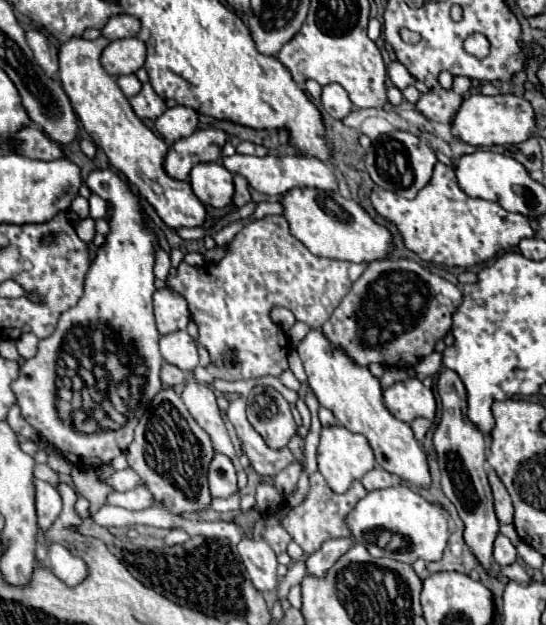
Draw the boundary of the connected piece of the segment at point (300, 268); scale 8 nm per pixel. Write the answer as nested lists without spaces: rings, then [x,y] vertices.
[[[267,215],[247,223],[229,243],[227,255],[217,265],[191,267],[181,261],[177,275],[169,275],[165,283],[187,299],[191,319],[199,329],[199,345],[211,355],[207,369],[199,367],[193,371],[195,379],[209,385],[213,379],[241,381],[261,379],[265,375],[279,377],[279,373],[287,369],[291,343],[281,327],[271,321],[271,307],[285,307],[293,311],[299,321],[319,329],[365,267],[367,263],[313,255],[291,235],[283,215]]]

